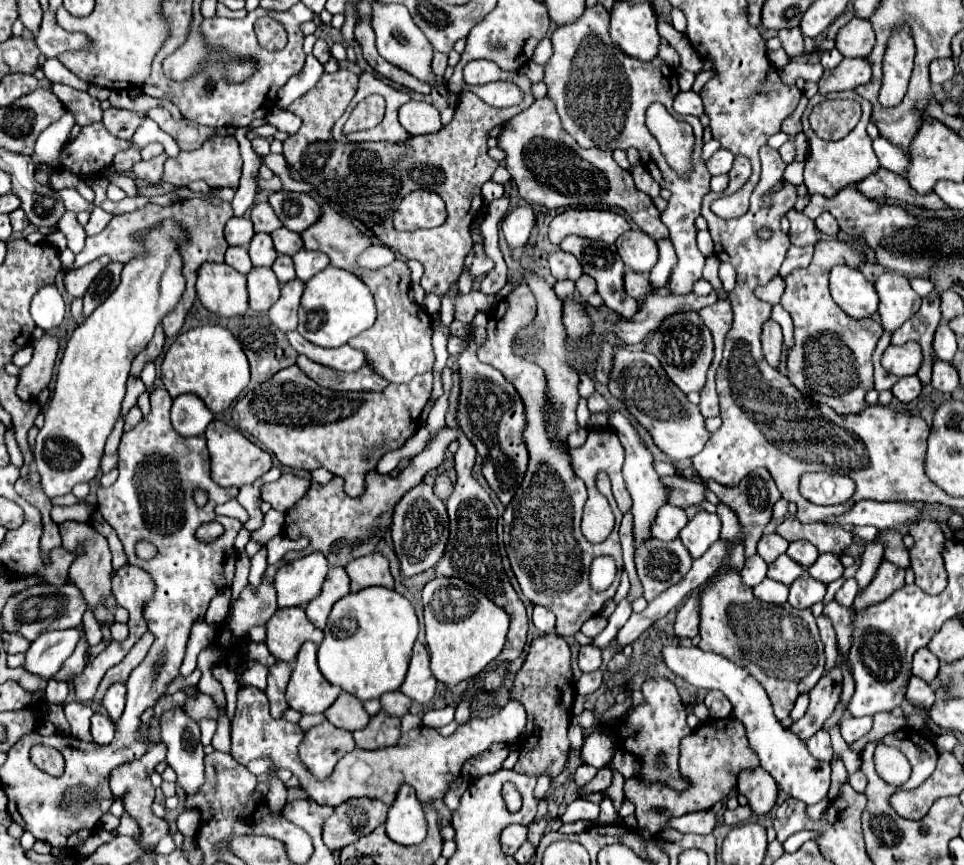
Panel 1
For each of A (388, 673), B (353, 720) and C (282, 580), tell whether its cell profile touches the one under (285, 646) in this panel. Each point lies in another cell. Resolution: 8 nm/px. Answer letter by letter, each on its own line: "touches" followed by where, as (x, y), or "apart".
A: touches (322, 638)
B: apart
C: touches (290, 606)

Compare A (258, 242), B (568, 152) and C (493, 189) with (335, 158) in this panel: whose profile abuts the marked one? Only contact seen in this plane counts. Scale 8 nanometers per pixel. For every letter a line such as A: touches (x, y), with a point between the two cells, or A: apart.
A: apart
B: touches (520, 112)
C: touches (481, 187)

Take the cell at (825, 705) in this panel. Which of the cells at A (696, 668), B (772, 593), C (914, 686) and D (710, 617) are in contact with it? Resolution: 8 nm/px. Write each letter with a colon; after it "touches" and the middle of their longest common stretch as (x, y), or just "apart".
A: touches (796, 734)
B: apart
C: apart
D: touches (815, 683)

